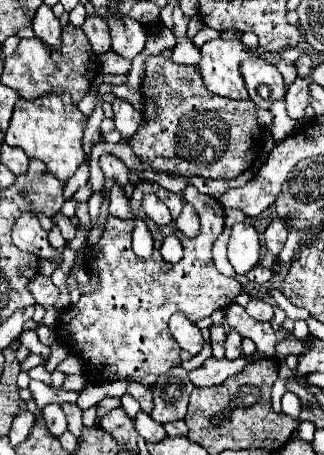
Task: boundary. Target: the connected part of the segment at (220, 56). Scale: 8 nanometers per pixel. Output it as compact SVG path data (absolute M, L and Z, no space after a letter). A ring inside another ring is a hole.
M215 38L201 46L201 60L195 64L195 68L199 70L203 84L211 94L233 100L247 100L247 90L239 74L239 62L243 62L243 58L257 56L261 54L245 50L239 38Z

